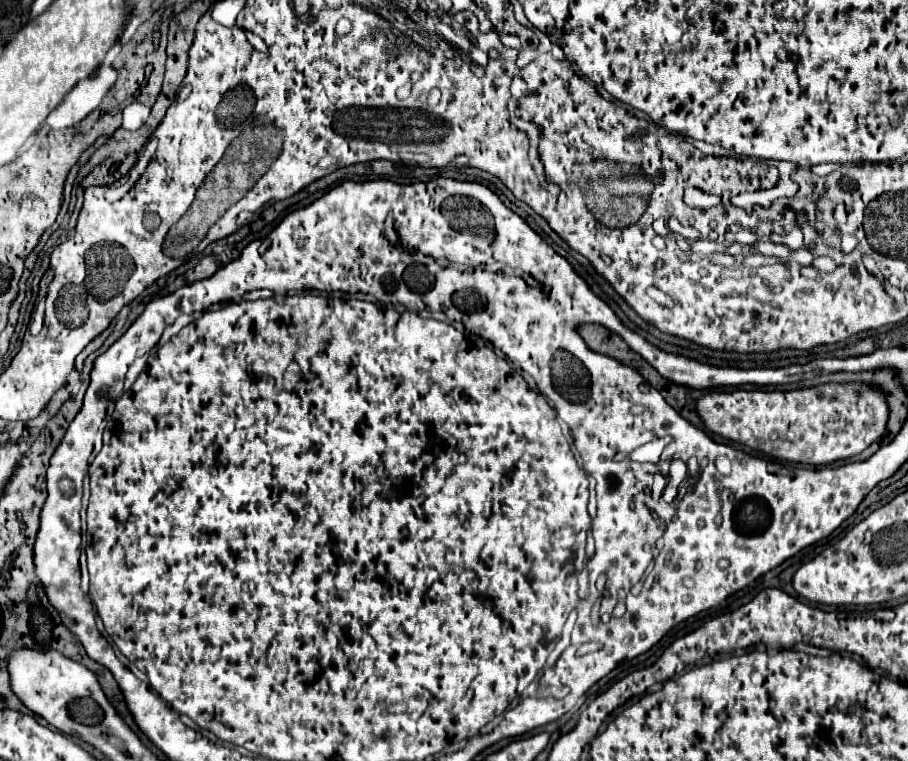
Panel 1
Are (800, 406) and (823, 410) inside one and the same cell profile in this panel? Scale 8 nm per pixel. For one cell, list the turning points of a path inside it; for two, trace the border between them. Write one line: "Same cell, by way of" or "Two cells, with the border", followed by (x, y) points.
Same cell, by way of (812, 408)

